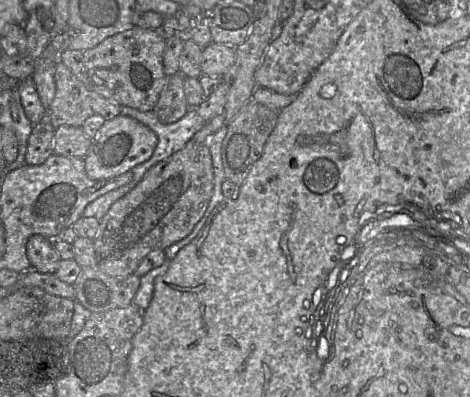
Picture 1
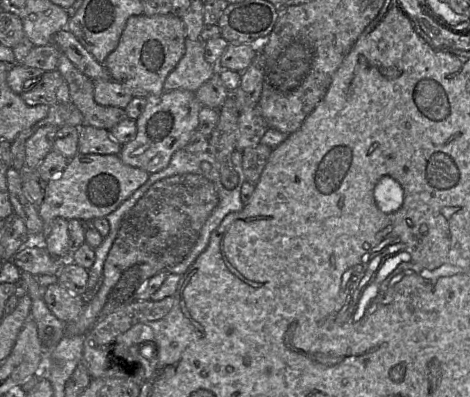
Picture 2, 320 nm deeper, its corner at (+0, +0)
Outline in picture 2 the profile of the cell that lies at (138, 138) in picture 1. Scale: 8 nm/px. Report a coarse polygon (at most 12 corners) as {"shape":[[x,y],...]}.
{"shape":[[194,92],[146,98],[124,164],[151,174],[198,128]]}

